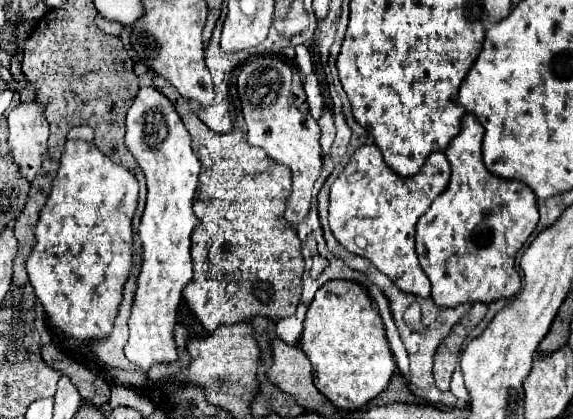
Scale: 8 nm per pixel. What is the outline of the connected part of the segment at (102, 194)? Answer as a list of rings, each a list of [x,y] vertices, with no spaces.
[[[67,140],[61,154],[61,166],[51,184],[51,194],[35,226],[37,242],[25,264],[29,282],[51,320],[51,326],[63,330],[67,336],[77,340],[105,338],[113,328],[123,296],[123,284],[133,264],[131,220],[137,208],[137,192],[137,178],[123,166],[111,162],[93,142]]]

